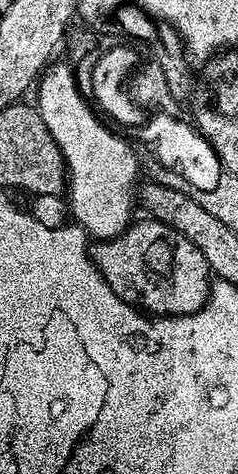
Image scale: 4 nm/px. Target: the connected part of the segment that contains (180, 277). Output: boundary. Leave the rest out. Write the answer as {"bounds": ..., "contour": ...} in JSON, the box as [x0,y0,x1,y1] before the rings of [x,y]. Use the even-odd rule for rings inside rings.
{"bounds":[91,217,211,316],"contour":[[[151,217],[144,221],[134,221],[119,237],[106,238],[92,247],[91,257],[103,280],[111,284],[115,296],[153,316],[201,310],[211,285],[211,271],[203,252],[175,228]]]}

